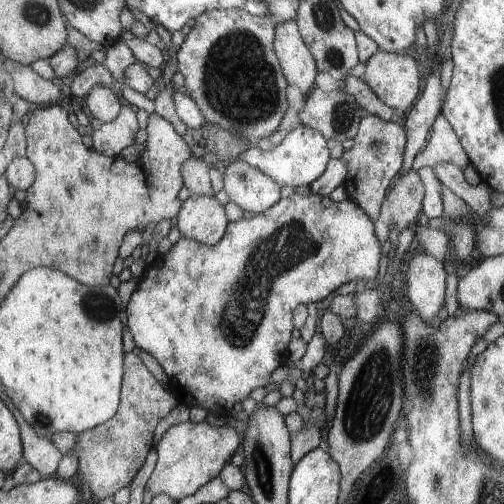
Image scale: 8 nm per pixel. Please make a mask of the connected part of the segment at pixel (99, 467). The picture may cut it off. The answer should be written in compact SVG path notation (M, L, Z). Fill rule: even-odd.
M132 352L127 354L126 360L126 376L123 378L123 402L120 405L118 412L114 417L110 418L104 422L104 424L99 424L90 430L86 430L86 432L79 433L76 438L76 446L74 448L70 448L70 452L66 452L66 454L72 454L72 456L78 456L78 470L75 479L81 482L81 485L85 486L87 490L87 494L98 500L108 498L108 496L113 496L115 492L118 492L120 488L124 486L128 486L132 481L135 480L135 477L138 476L138 471L143 468L144 458L146 458L146 454L150 452L150 446L152 446L152 434L154 434L154 428L158 426L158 422L164 418L167 414L170 413L172 408L178 404L178 400L172 396L172 394L168 394L160 384L158 384L158 380L152 376L151 369L147 366L146 363L143 362L143 359L140 358L140 355L134 354Z

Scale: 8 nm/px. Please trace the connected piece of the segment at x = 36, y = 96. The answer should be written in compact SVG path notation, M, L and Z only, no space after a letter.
M3 60L4 66L15 79L16 94L28 103L45 104L58 103L63 88L56 86L50 78L34 72L31 65L23 65L12 60Z

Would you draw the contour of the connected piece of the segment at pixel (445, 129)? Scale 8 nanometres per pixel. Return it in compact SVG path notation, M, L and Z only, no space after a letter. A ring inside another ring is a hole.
M442 114L434 121L430 140L412 161L412 169L418 171L424 166L434 168L438 162L450 162L460 168L470 163L460 139Z

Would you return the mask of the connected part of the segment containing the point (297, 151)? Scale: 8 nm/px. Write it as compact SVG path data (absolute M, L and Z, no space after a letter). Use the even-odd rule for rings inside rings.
M298 125L286 134L278 146L271 147L269 150L260 150L252 145L248 150L240 152L237 160L247 162L250 166L259 168L264 174L275 179L279 185L308 186L318 177L322 176L327 169L328 160L330 160L330 149L328 148L327 138L319 130Z

